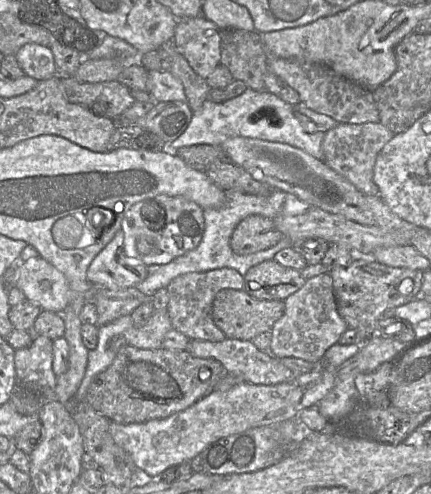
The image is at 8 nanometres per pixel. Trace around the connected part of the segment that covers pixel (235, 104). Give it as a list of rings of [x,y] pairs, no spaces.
[[[247,88],[241,95],[222,103],[204,101],[201,108],[193,112],[186,130],[168,148],[176,151],[182,147],[200,144],[220,146],[228,138],[246,137],[286,143],[323,161],[324,135],[324,132],[307,133],[294,115],[293,105],[266,90],[255,91]]]

